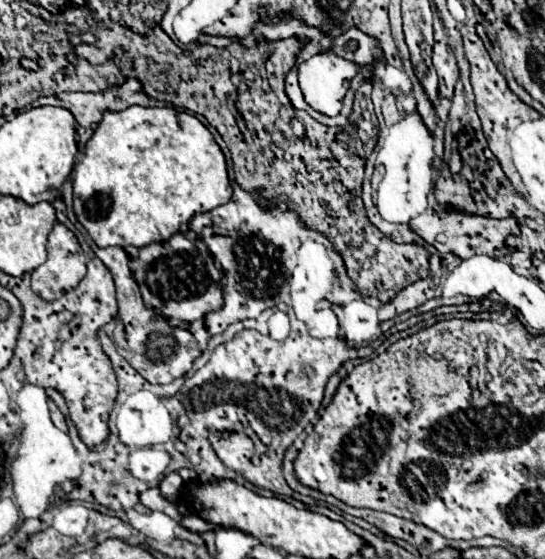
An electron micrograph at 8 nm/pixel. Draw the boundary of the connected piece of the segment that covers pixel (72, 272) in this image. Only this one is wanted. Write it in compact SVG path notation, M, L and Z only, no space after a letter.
M55 223L53 231L49 233L49 241L47 241L47 261L33 271L31 289L39 297L43 297L47 301L53 301L53 299L61 297L63 293L71 291L85 277L85 273L87 273L85 255L81 251L81 245L79 245L77 237L63 223Z

